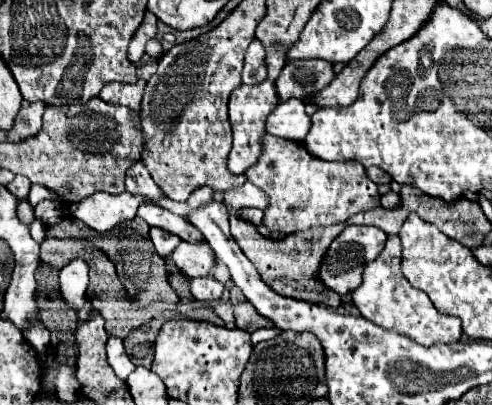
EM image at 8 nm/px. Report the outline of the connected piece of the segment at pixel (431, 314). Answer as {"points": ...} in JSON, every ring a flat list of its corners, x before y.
{"points":[[391,234,383,252,377,260,369,262,363,272,363,282,357,290,353,290,353,304,359,314,377,326,385,326,391,330,401,330,401,334,413,338,421,346,433,346,437,342,459,342,461,340,461,320,453,316,445,316,435,310,433,302,425,292,411,288,407,278,401,272,401,254,397,254,397,236]]}

